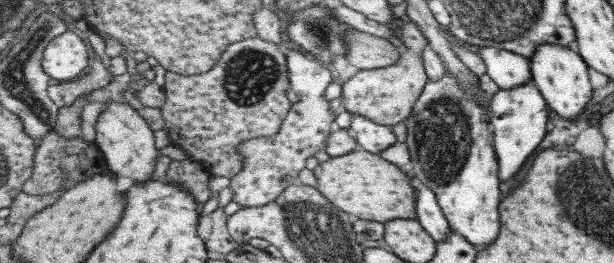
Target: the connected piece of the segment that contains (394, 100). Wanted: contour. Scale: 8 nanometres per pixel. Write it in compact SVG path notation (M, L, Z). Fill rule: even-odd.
M403 22L395 29L397 36L394 42L399 49L395 64L368 71L359 70L355 76L344 83L342 94L346 99L344 106L347 112L351 115L364 116L380 125L391 126L407 121L427 79L421 53L428 45L419 29L414 22Z

